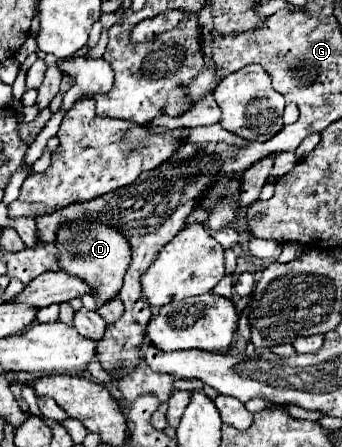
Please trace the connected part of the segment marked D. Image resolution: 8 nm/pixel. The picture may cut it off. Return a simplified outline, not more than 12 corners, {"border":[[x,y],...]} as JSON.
{"border":[[92,222],[60,224],[58,262],[94,288],[118,296],[130,262],[124,234]]}

